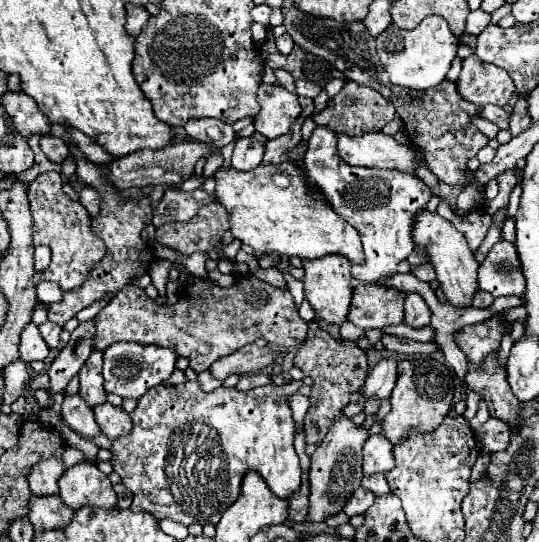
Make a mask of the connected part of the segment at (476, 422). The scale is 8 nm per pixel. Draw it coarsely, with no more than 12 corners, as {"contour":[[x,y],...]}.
{"contour":[[481,399],[477,415],[471,419],[471,427],[479,429],[489,411],[485,399]]}

